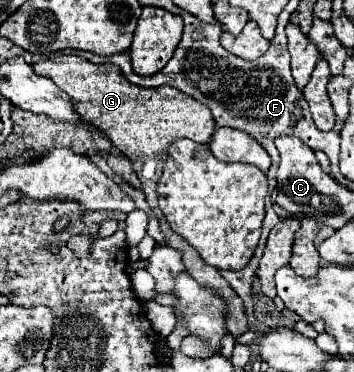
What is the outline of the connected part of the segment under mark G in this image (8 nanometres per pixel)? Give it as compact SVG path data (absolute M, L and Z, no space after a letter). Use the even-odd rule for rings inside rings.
M56 56L54 60L40 60L34 64L36 74L50 78L60 90L64 90L72 102L74 108L80 112L80 116L86 118L86 122L100 128L112 144L130 158L134 172L138 180L142 182L142 190L146 194L146 202L152 208L152 212L158 216L160 232L166 238L166 244L176 248L182 254L182 262L186 270L200 280L200 284L208 284L224 296L230 304L230 316L228 316L228 332L236 338L242 336L248 330L248 318L242 304L242 298L232 298L234 290L230 284L220 276L220 272L200 258L196 248L192 248L184 238L180 238L176 232L172 232L170 224L164 220L164 212L158 208L158 180L162 176L162 166L166 162L166 152L174 140L190 138L200 144L208 144L216 124L212 118L212 112L202 102L194 100L192 96L184 94L182 90L176 90L172 86L158 86L158 88L140 88L136 84L130 84L118 66L114 64L92 64L78 56Z

